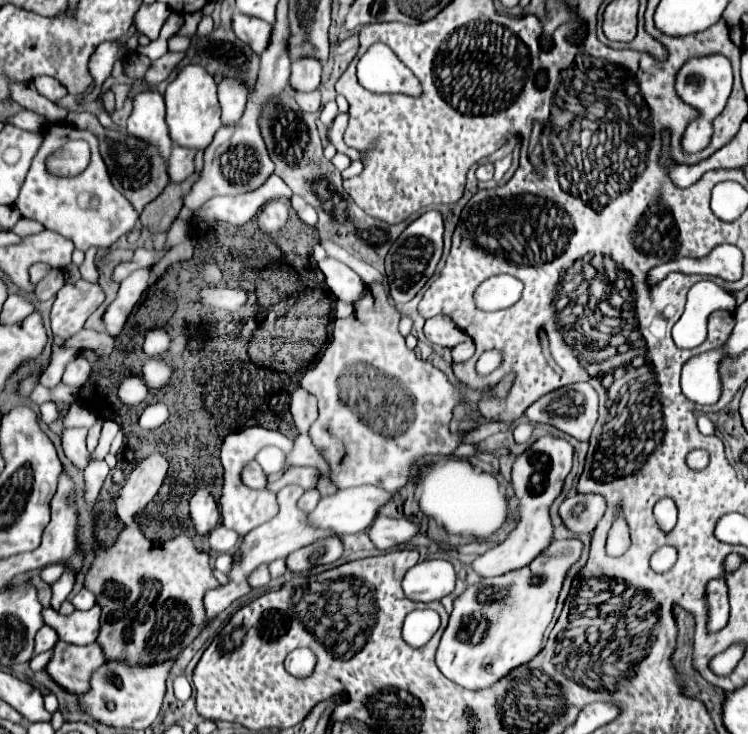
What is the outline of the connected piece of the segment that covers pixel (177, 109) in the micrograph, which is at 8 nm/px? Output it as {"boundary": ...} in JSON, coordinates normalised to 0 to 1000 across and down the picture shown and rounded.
{"boundary":[[[251,87],[238,98],[235,109],[230,109],[225,114],[219,136],[222,136],[222,169],[227,177],[230,193],[238,199],[246,199],[246,202],[273,204],[283,193],[289,177],[297,169],[294,153],[291,153],[286,104],[278,101],[265,87]]]}

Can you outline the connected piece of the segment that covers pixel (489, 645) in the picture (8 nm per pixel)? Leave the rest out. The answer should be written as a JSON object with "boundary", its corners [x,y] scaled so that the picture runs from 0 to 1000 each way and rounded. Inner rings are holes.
{"boundary":[[[775,733],[741,736],[735,747],[730,747],[730,752],[719,757],[719,763],[714,763],[714,768],[693,779],[679,779],[676,785],[644,790],[642,796],[631,796],[623,807],[618,807],[618,812],[607,817],[607,831],[602,834],[599,853],[586,880],[583,905],[588,916],[620,937],[639,940],[666,929],[684,910],[709,902],[725,886],[725,866],[741,839],[751,796],[759,777],[775,763],[778,747],[781,741]],[[663,801],[676,804],[676,809],[682,809],[684,804],[695,807],[690,807],[684,820],[676,817],[676,809],[671,817],[658,817]],[[631,837],[642,837],[644,845],[652,845],[652,864],[644,864],[639,877],[615,872],[612,866],[620,842]]]}

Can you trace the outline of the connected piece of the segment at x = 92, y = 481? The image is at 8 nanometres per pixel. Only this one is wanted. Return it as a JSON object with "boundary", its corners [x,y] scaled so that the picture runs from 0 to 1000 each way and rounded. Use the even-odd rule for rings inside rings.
{"boundary":[[[120,627],[120,632],[115,635],[112,649],[115,649],[115,681],[118,681],[118,687],[128,684],[128,676],[134,670],[136,657],[144,649],[144,643],[147,643],[147,638],[139,627]]]}

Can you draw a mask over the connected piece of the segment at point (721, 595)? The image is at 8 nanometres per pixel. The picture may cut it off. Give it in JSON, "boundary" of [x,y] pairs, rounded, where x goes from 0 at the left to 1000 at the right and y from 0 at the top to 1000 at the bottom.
{"boundary":[[[968,786],[952,790],[947,796],[944,807],[947,807],[947,817],[949,817],[947,856],[949,858],[960,858],[973,847],[976,832],[973,801]]]}

